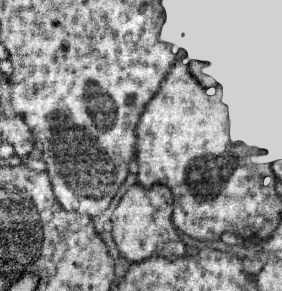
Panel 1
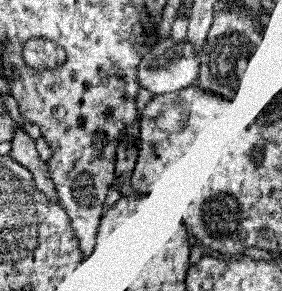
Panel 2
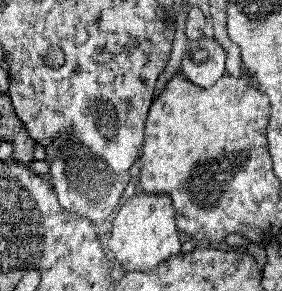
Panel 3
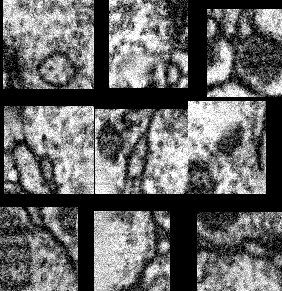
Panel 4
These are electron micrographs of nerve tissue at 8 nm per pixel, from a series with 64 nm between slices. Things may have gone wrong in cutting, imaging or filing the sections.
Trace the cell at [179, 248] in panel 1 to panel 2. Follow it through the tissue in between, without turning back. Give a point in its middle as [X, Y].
[157, 265]

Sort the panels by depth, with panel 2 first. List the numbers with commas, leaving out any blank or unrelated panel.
2, 4, 3, 1

